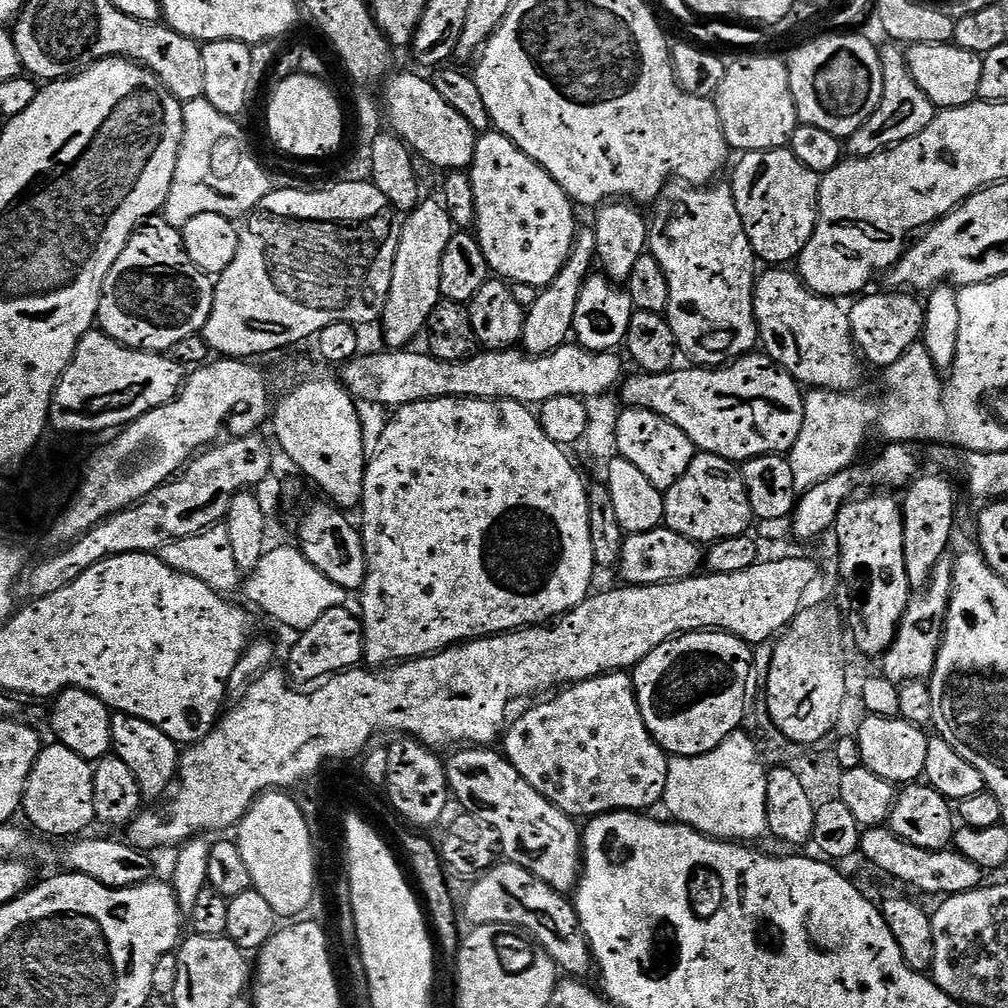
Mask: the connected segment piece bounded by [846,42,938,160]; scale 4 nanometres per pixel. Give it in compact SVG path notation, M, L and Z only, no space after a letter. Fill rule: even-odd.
M895 42L879 45L880 65L882 66L882 102L868 121L854 135L847 137L846 152L849 157L861 160L886 152L896 145L922 134L934 122L937 114L936 105L922 94L918 82L908 69L908 57L905 49Z

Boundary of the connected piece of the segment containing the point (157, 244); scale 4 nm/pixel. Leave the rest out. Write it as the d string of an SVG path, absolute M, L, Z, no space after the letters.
M156 218L132 233L118 262L110 266L96 311L98 328L127 348L168 354L184 338L203 333L215 293L213 277L190 262L181 229Z

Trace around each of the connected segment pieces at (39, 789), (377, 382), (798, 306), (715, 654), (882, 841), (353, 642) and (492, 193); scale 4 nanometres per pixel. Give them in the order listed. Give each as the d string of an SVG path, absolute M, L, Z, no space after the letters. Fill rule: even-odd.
M52 742L52 745L41 747L38 758L34 762L34 766L30 770L30 778L26 778L26 790L24 791L24 803L22 805L22 816L25 816L34 827L40 832L45 832L48 836L72 836L68 838L76 838L87 830L91 824L94 824L96 815L94 814L94 774L92 773L93 765L87 760L83 760L78 754L74 754L74 750L70 750L66 745L59 742Z
M565 346L554 350L545 356L530 356L523 350L480 350L469 360L446 362L439 360L427 351L412 352L413 350L383 350L361 354L355 360L343 365L342 383L348 389L353 400L368 404L385 404L389 410L395 410L404 404L413 404L419 400L437 400L438 398L458 398L459 400L513 400L519 404L539 406L550 398L559 396L600 396L621 383L625 375L624 364L617 353L588 352L579 346Z
M772 266L764 271L757 275L754 290L756 324L760 327L759 343L763 351L801 386L849 393L858 389L865 365L852 337L847 311L840 309L835 299L812 292L787 267Z
M685 632L658 646L631 669L642 718L660 747L673 756L701 756L741 727L748 712L748 695L754 681L754 652L745 640L728 632Z
M888 826L864 828L860 833L859 855L865 856L878 871L885 872L886 875L893 876L894 879L901 880L902 883L909 884L910 887L917 888L928 896L936 896L935 898L966 894L985 883L985 869L970 862L970 858L966 858L961 852L951 847L926 850L922 846L914 846L898 838L898 834L894 834Z
M351 607L335 608L326 610L314 626L303 629L296 640L296 645L292 648L292 653L288 656L288 668L286 672L293 681L296 680L317 680L323 681L325 678L331 678L339 673L346 672L350 668L355 668L364 660L364 622L355 611L351 612Z
M489 130L477 139L470 175L476 202L474 235L480 241L482 254L486 254L489 269L499 279L513 285L525 283L536 289L547 288L554 278L558 278L576 244L578 223L573 201L569 200L562 186L558 186L558 182L554 182L554 178L550 178L550 174L546 174L538 162L534 162L534 158L530 158L514 141L495 130Z

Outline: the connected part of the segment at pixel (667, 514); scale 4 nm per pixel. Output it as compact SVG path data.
M697 451L696 457L690 462L686 474L674 482L664 492L664 522L663 527L674 530L686 538L708 546L718 540L729 540L735 536L743 536L753 527L754 517L750 498L746 494L744 477L741 469L733 461L722 458L718 454Z

